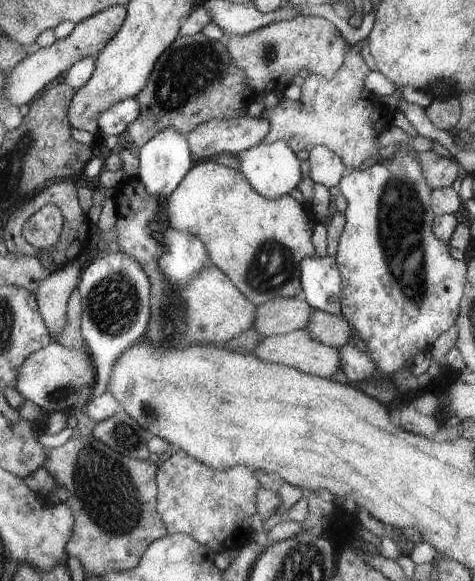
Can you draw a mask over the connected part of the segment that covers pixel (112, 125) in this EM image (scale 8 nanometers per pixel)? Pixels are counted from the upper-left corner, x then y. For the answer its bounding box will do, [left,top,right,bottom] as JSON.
[99,99,139,137]

